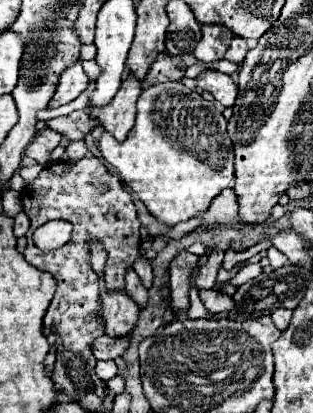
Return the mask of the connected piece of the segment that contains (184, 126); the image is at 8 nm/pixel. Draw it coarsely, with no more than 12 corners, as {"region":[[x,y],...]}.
{"region":[[182,82],[140,94],[102,158],[174,228],[232,186],[218,102]]}

